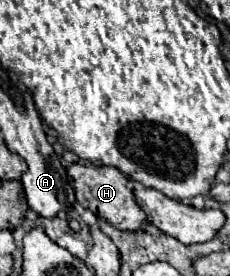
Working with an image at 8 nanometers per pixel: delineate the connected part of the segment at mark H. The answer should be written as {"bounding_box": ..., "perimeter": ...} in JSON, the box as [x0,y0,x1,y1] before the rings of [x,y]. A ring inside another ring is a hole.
{"bounding_box":[68,163,148,231],"perimeter":[[[74,163],[68,167],[68,181],[76,191],[76,201],[90,209],[96,217],[106,219],[110,225],[114,225],[120,231],[142,231],[148,223],[144,211],[138,207],[134,191],[128,187],[128,177],[116,169],[116,167],[90,167]]]}

